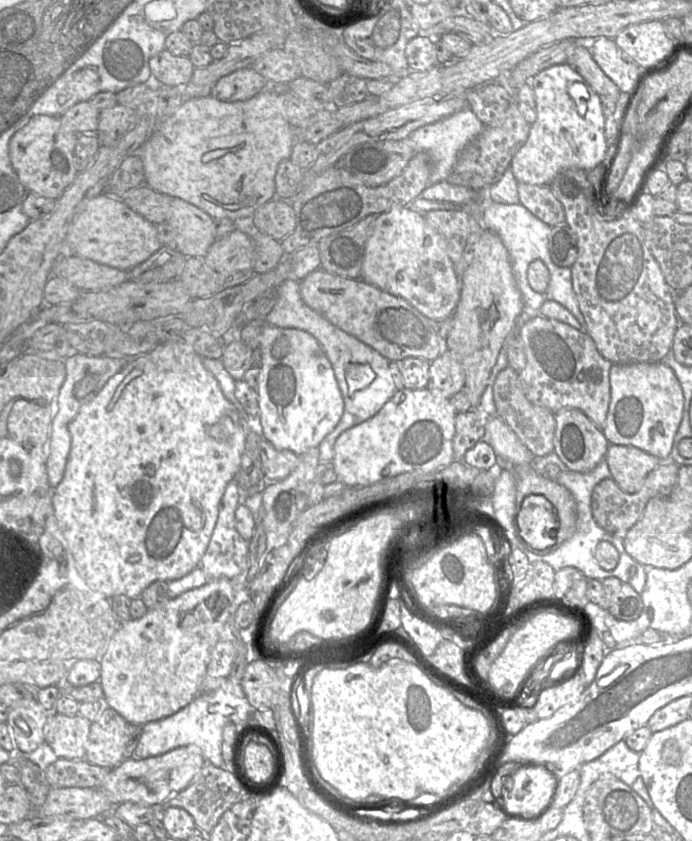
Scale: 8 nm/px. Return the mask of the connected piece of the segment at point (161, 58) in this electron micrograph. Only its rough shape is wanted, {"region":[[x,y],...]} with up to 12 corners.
{"region":[[166,49],[151,57],[153,76],[184,86],[195,69],[189,56]]}

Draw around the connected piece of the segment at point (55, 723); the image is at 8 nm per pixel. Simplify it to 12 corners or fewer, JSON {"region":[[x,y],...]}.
{"region":[[50,713],[45,743],[58,759],[86,755],[90,724]]}

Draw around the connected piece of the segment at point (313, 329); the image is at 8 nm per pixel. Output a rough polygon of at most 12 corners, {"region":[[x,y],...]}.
{"region":[[299,281],[274,291],[268,324],[310,333],[333,368],[343,415],[319,444],[345,430],[398,391],[389,360],[308,307]]}

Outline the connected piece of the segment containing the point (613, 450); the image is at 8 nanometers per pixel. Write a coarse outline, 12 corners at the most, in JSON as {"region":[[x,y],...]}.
{"region":[[610,444],[611,478],[637,493],[662,460],[632,446]]}

